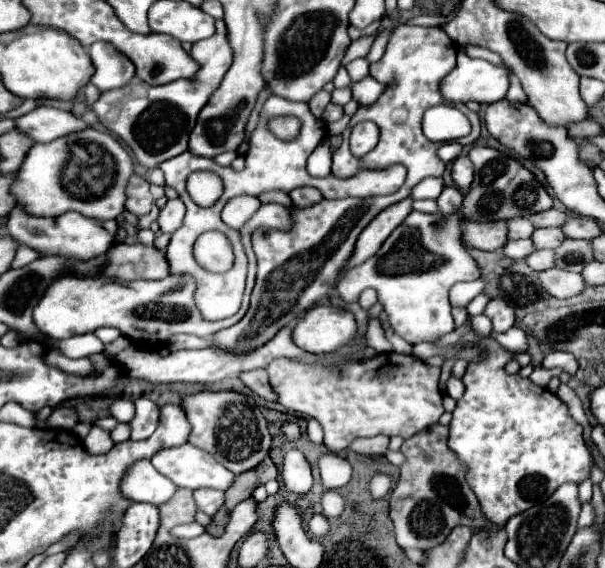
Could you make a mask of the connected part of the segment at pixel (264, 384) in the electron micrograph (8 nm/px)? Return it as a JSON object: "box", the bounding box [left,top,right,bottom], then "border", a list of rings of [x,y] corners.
{"box":[239,371,277,401],"border":[[[249,371],[249,373],[241,373],[239,379],[251,389],[255,391],[259,397],[267,399],[267,401],[277,401],[277,395],[271,391],[269,387],[269,379],[265,371]]]}

